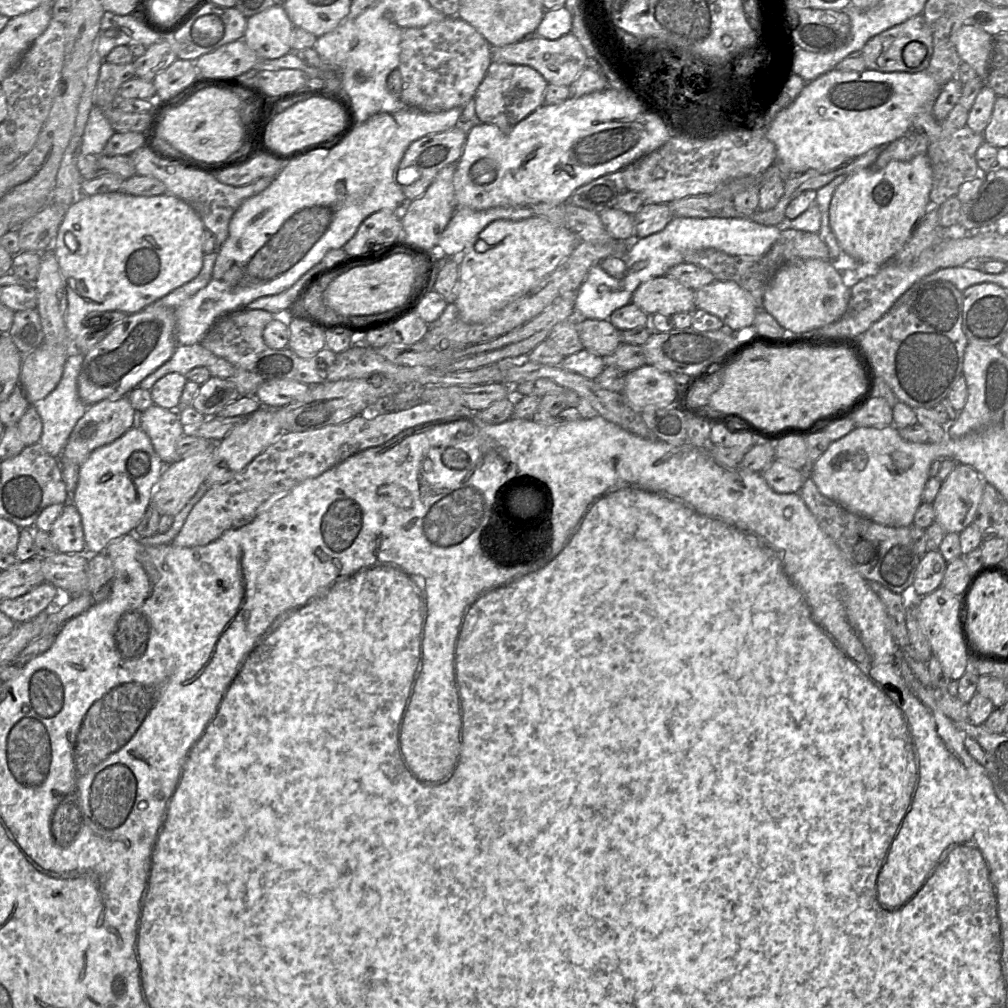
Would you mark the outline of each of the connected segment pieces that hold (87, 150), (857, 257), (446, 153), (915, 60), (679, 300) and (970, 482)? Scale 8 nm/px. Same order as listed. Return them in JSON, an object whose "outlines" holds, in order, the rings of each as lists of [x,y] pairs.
{"outlines":[[[[94,106],[89,114],[81,145],[84,155],[101,156],[108,140],[115,133],[103,110]]],[[[927,154],[911,161],[891,161],[881,170],[861,169],[851,174],[834,192],[829,223],[844,254],[842,263],[854,268],[862,264],[890,262],[910,240],[930,208],[932,167]]],[[[455,126],[444,132],[424,136],[410,144],[394,171],[394,182],[404,193],[407,202],[423,195],[443,168],[457,163],[462,154],[466,134]]],[[[917,15],[870,38],[861,53],[866,69],[915,73],[928,69],[933,50],[932,31],[924,17]]],[[[667,276],[653,278],[641,284],[633,293],[631,303],[647,315],[692,313],[697,309],[694,291]]],[[[957,463],[932,502],[935,522],[946,533],[960,533],[971,525],[980,505],[984,479],[971,466]]]]}

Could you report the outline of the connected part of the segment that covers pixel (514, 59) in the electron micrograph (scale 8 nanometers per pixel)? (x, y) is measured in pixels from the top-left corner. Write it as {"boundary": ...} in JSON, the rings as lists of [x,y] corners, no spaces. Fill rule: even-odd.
{"boundary":[[[571,33],[558,39],[534,36],[529,40],[492,47],[492,61],[530,66],[538,71],[549,84],[569,86],[585,68],[586,54],[579,40]]]}

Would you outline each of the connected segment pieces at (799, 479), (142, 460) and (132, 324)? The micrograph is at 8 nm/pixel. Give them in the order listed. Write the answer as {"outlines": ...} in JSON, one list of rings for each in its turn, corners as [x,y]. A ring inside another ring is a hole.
{"outlines":[[[[774,459],[761,474],[775,492],[799,493],[806,478],[810,477],[810,465],[802,469],[795,469]],[[807,469],[809,469],[808,474],[806,474]]],[[[134,426],[115,441],[95,449],[79,467],[78,482],[70,501],[76,506],[82,521],[86,551],[91,555],[102,553],[108,544],[127,534],[141,521],[166,465],[158,457],[147,434]]],[[[149,305],[127,315],[84,355],[77,379],[80,399],[89,406],[127,396],[143,379],[165,364],[177,346],[175,309]]]]}

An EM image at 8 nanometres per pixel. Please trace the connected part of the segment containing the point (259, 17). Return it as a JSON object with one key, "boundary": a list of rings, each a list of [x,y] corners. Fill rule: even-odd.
{"boundary":[[[275,5],[247,17],[243,40],[260,59],[276,59],[292,51],[293,30],[283,6]]]}

